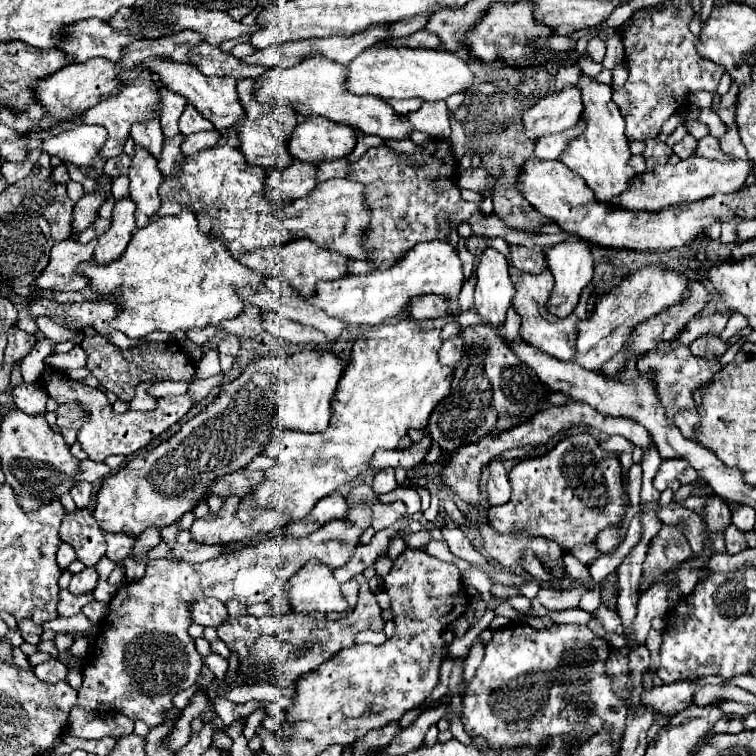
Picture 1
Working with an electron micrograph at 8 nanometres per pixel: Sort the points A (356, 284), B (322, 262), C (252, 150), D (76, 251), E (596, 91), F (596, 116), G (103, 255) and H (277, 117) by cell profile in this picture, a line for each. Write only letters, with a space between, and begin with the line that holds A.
A
B
C H
D
E F
G

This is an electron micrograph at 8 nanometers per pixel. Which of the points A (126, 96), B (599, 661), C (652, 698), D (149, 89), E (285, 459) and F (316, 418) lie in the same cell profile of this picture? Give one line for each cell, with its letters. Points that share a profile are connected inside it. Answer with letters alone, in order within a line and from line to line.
A D
B
C
E
F

